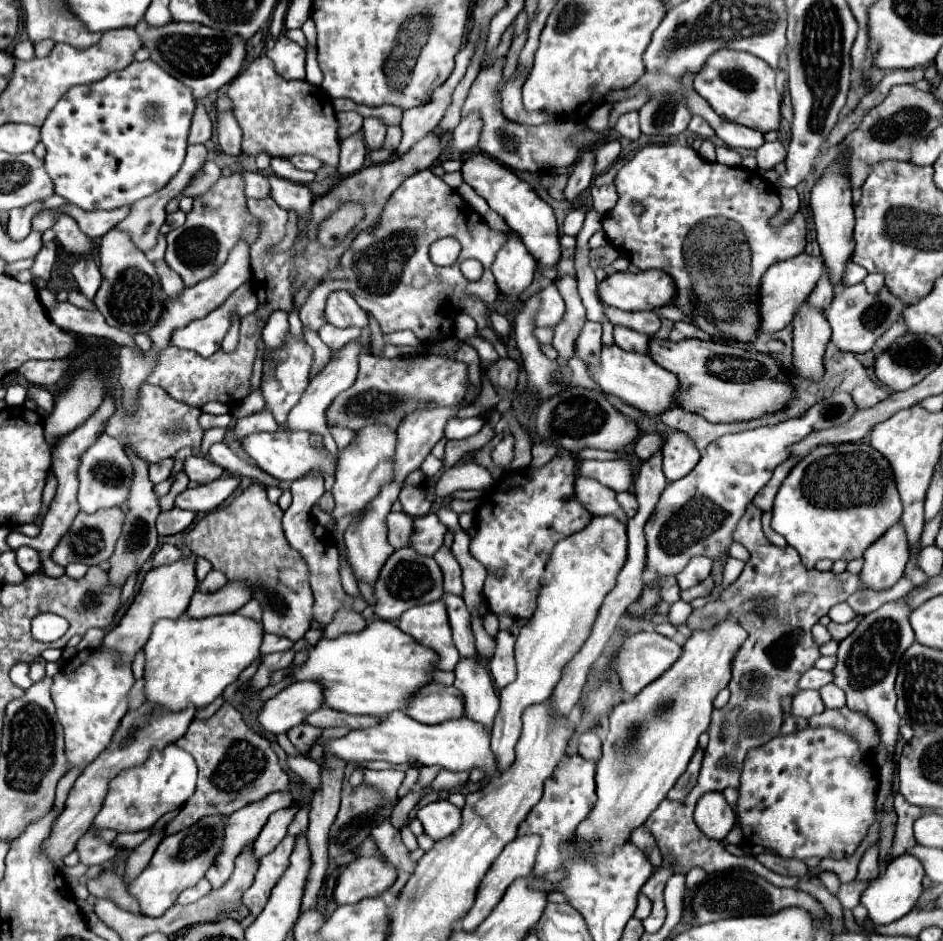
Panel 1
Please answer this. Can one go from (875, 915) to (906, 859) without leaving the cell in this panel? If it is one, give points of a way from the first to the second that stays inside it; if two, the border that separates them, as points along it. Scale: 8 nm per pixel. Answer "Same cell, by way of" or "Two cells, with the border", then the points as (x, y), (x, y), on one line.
Same cell, by way of (905, 879)

